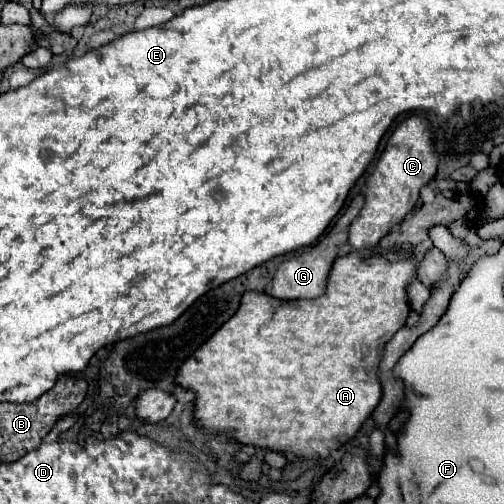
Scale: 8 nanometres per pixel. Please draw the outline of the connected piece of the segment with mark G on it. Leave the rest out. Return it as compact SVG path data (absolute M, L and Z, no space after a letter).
M358 194L354 196L354 200L350 202L350 206L346 208L346 212L338 218L338 222L322 236L322 240L308 248L308 250L302 250L298 252L296 256L284 260L276 274L274 274L274 282L272 282L272 288L270 288L270 294L276 296L276 298L284 298L284 300L298 300L298 298L316 298L324 292L326 288L326 278L328 278L328 272L330 272L330 266L334 262L334 258L338 256L338 248L340 244L344 244L348 240L348 226L350 222L356 218L356 214L360 212L360 208L364 206L364 196Z

